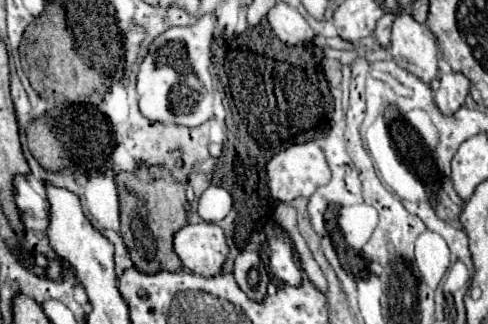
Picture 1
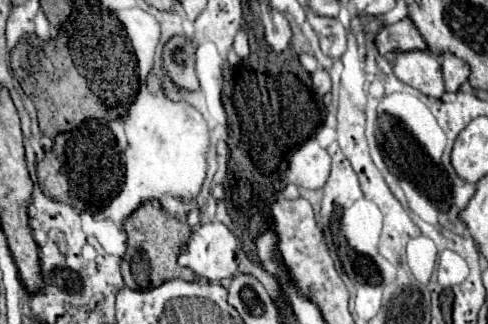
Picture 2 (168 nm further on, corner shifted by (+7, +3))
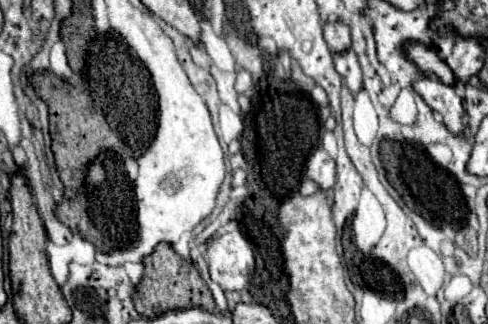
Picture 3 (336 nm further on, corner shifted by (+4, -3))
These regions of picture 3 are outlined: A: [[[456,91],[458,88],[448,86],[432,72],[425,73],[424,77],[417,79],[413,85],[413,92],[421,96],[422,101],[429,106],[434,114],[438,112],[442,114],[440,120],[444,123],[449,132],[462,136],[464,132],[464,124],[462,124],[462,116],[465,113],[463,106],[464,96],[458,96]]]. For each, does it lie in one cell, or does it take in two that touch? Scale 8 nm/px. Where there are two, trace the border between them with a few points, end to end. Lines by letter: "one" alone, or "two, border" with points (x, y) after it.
A: one

